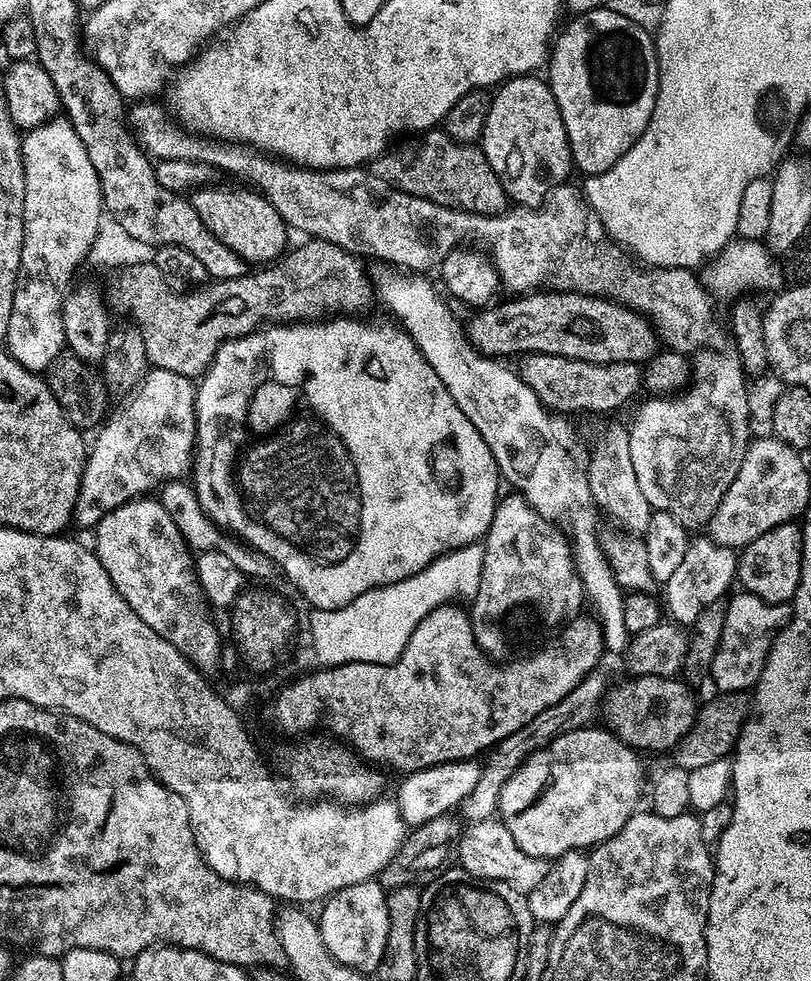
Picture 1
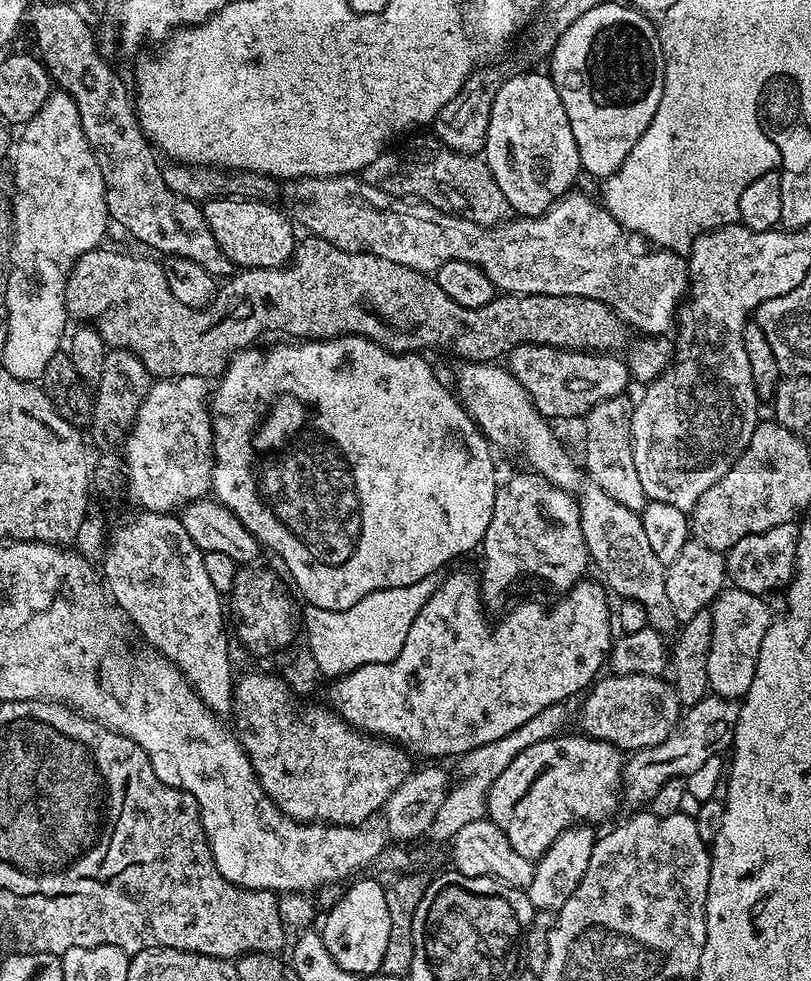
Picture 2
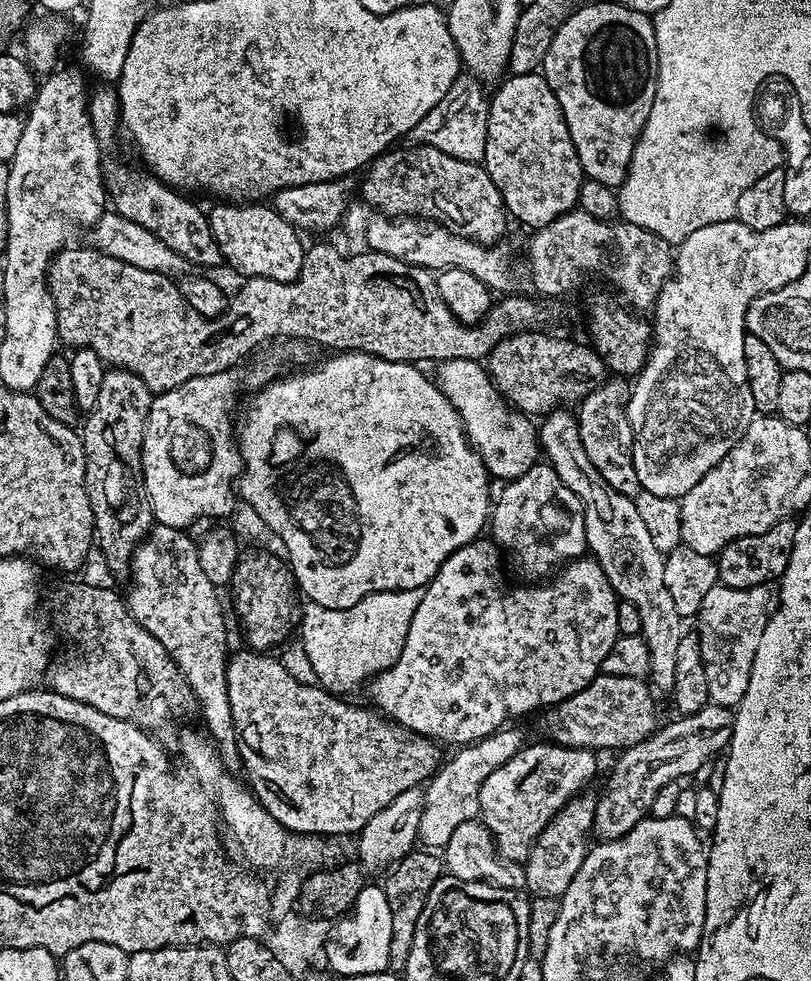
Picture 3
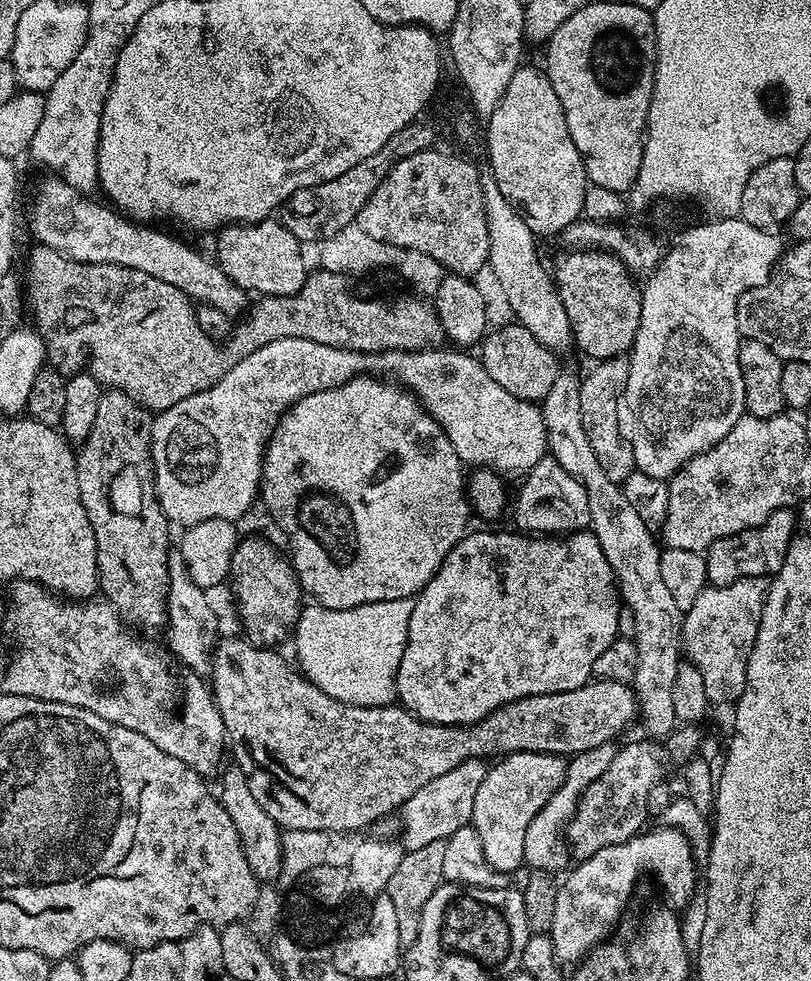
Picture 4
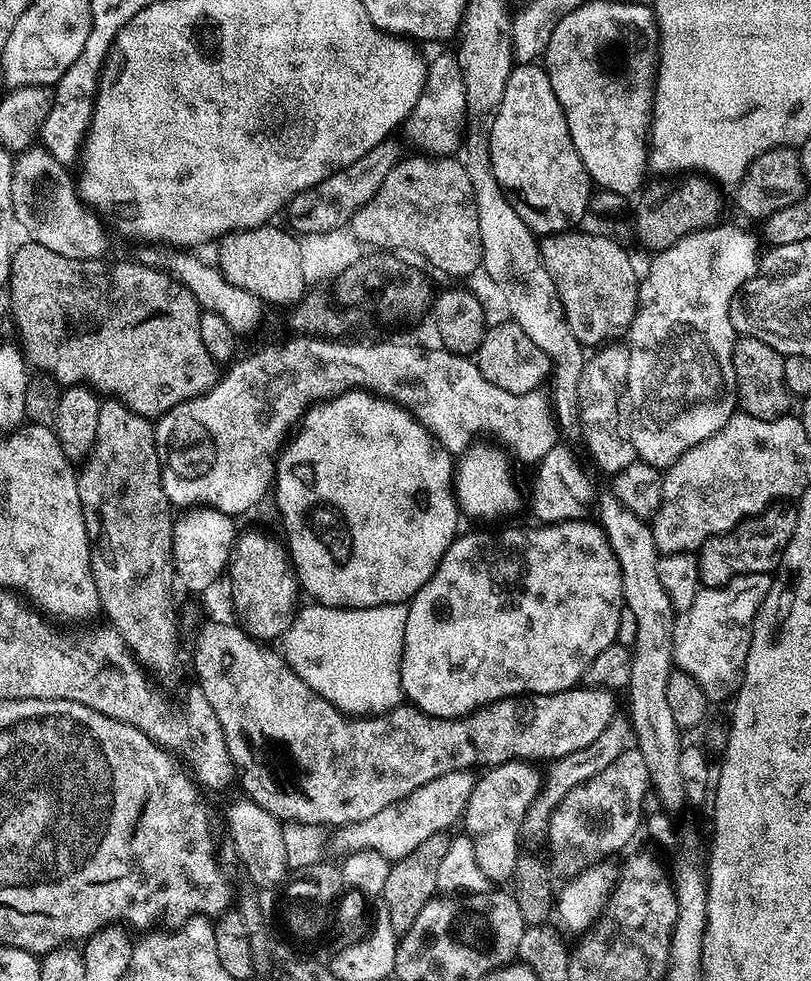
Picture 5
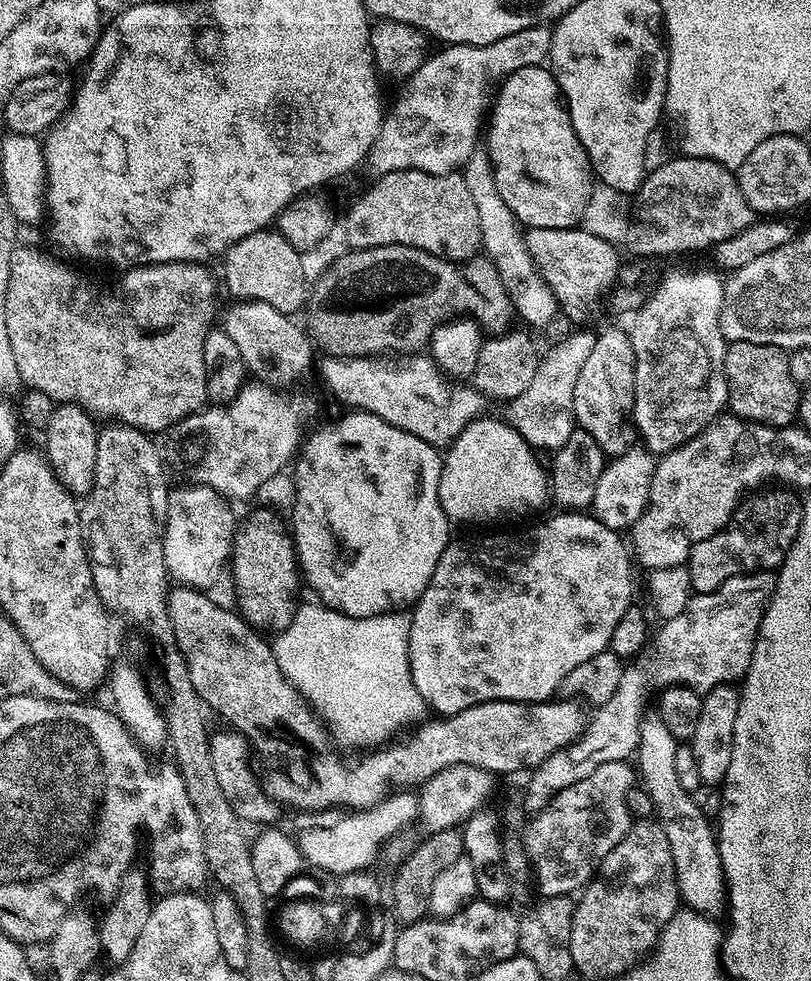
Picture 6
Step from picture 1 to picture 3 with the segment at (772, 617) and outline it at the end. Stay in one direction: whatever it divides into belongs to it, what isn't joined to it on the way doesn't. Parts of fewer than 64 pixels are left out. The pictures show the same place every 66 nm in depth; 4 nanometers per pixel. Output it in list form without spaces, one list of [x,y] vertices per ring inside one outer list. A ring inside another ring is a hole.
[[[718,582],[707,592],[706,598],[702,598],[702,606],[694,617],[694,631],[700,638],[702,666],[706,666],[706,690],[711,703],[735,709],[742,702],[746,686],[750,686],[750,666],[754,666],[754,653],[762,639],[762,630],[766,630],[770,605],[774,600],[773,593],[771,596],[768,590],[768,584],[731,588]]]

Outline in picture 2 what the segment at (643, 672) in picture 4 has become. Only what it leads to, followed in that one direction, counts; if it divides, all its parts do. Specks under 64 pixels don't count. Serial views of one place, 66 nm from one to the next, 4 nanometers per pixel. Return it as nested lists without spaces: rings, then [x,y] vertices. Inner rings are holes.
[[[591,482],[585,483],[579,492],[582,534],[591,563],[604,575],[603,583],[613,593],[616,591],[617,597],[642,602],[648,627],[661,634],[675,633],[678,621],[674,606],[670,606],[670,598],[666,595],[666,565],[658,562],[655,557],[654,549],[646,539],[646,530],[642,530],[639,513],[622,506],[620,502],[614,502],[614,498],[610,498],[604,490]]]

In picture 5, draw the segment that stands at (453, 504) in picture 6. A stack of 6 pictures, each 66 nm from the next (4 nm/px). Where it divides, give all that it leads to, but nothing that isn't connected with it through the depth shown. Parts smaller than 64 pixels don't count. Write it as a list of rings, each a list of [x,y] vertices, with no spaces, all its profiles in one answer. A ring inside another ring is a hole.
[[[479,443],[471,445],[459,457],[453,473],[453,493],[457,507],[467,519],[500,520],[521,508],[522,496],[512,476],[509,455],[497,445]]]

